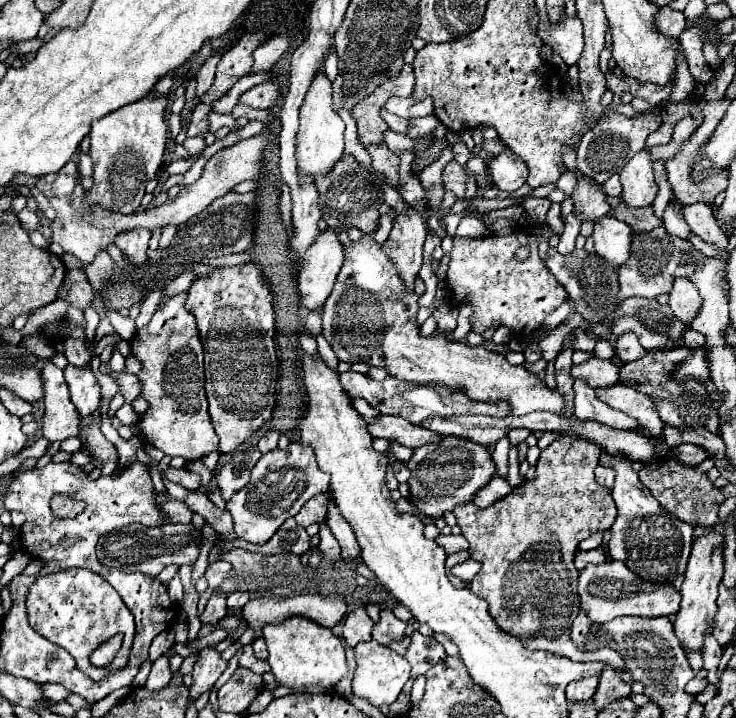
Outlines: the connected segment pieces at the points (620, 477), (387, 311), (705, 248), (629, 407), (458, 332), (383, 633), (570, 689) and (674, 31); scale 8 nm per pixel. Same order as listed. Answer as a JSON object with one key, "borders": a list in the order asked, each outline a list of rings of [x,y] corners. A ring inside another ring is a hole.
{"borders":[[[[601,452],[599,458],[601,464],[611,464],[617,474],[615,474],[615,484],[613,484],[613,500],[617,504],[617,518],[611,526],[611,540],[607,544],[607,552],[613,560],[621,560],[625,562],[625,566],[629,566],[629,570],[633,570],[633,574],[637,574],[639,578],[645,578],[647,582],[661,582],[661,584],[673,584],[675,578],[679,574],[685,572],[689,554],[691,554],[691,544],[693,544],[693,526],[681,522],[679,518],[675,518],[673,514],[669,514],[667,510],[663,510],[659,506],[659,502],[651,496],[651,492],[639,482],[639,474],[631,468],[631,462],[623,456],[609,456],[605,452]]],[[[363,234],[351,246],[345,248],[345,262],[337,276],[335,288],[323,306],[323,336],[331,344],[333,352],[343,362],[365,362],[371,366],[383,366],[395,378],[415,382],[415,384],[445,384],[461,394],[479,402],[507,402],[513,416],[523,416],[535,410],[547,410],[553,414],[565,416],[565,398],[557,388],[549,388],[535,372],[525,366],[511,366],[503,354],[487,350],[483,346],[469,346],[465,342],[451,342],[441,334],[423,338],[417,326],[417,300],[419,296],[407,294],[405,284],[397,278],[397,268],[391,258],[383,252],[383,246],[375,242],[371,234]]],[[[697,235],[690,236],[689,241],[695,246],[696,250],[702,252],[705,256],[710,257],[718,255],[718,250],[714,245],[710,245],[702,241]]],[[[621,384],[609,386],[609,388],[597,388],[595,394],[601,402],[605,402],[611,408],[621,410],[627,416],[641,422],[641,426],[653,434],[653,440],[657,440],[657,442],[663,440],[665,424],[659,418],[657,408],[653,406],[653,398],[633,390],[631,386],[621,386]]],[[[459,308],[459,324],[453,330],[453,340],[465,340],[465,336],[469,334],[471,326],[469,326],[469,316],[471,316],[471,308]]],[[[383,608],[381,620],[373,628],[373,640],[381,642],[381,644],[391,644],[405,636],[405,628],[407,628],[407,622],[397,620],[389,608]]],[[[589,676],[589,678],[581,678],[575,680],[567,686],[567,698],[571,702],[581,702],[581,700],[589,700],[595,694],[599,678],[597,676]]],[[[661,8],[657,12],[657,30],[669,38],[679,38],[679,34],[685,30],[687,22],[683,12],[671,10],[671,8]]]]}

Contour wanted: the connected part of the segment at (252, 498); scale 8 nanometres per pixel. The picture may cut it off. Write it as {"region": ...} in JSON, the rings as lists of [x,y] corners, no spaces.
{"region":[[[291,442],[285,450],[271,450],[261,456],[251,472],[249,486],[243,486],[227,504],[233,516],[235,534],[251,544],[265,544],[287,518],[293,518],[299,508],[315,494],[329,488],[329,474],[321,472],[315,454],[301,442]]]}

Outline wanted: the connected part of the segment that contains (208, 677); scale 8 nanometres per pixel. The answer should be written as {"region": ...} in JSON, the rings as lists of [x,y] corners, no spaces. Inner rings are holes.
{"region":[[[215,646],[201,648],[199,650],[199,660],[195,662],[195,668],[191,672],[195,682],[189,688],[189,700],[195,700],[205,690],[211,690],[225,668],[227,668],[227,662],[221,658],[221,652]]]}

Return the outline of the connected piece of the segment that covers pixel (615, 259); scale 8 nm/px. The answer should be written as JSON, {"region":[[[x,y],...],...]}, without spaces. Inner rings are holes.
{"region":[[[605,214],[597,218],[593,228],[593,240],[595,240],[595,252],[601,254],[611,266],[619,268],[629,258],[629,246],[631,246],[631,232],[625,222],[613,218],[611,214]]]}

